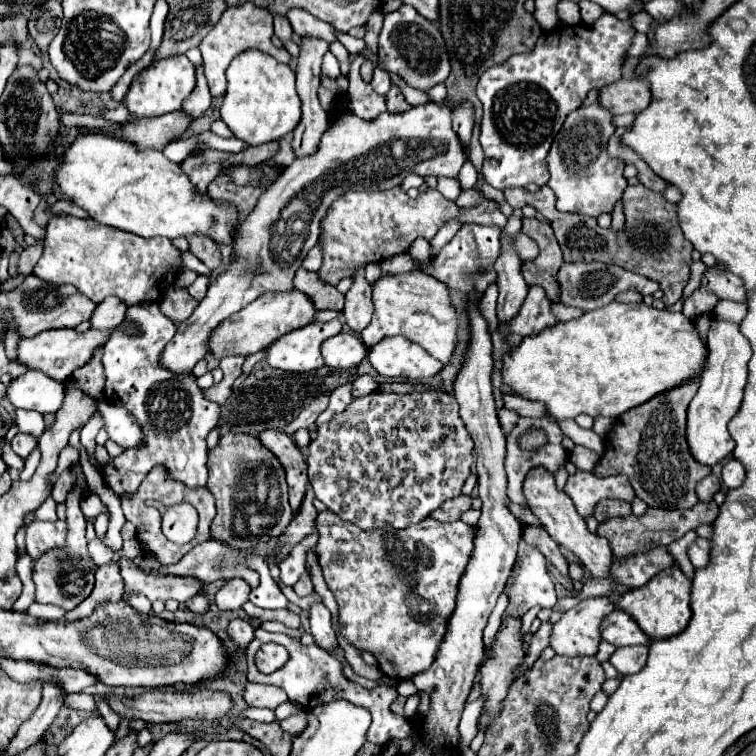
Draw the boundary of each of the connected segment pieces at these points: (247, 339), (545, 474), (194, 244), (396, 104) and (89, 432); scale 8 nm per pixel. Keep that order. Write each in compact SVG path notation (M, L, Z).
M299 290L291 292L267 292L259 296L255 302L247 304L247 308L231 314L231 318L225 318L209 336L209 352L221 360L225 356L249 356L263 348L267 348L271 342L281 338L283 334L303 328L309 324L315 316L313 302Z
M543 466L531 468L527 478L525 478L523 492L525 492L525 498L527 498L527 504L529 504L531 512L541 520L541 524L545 526L549 536L555 542L559 542L559 546L563 546L563 548L571 550L575 556L579 556L581 564L591 572L593 578L607 578L607 574L611 572L611 562L613 562L609 542L605 538L599 538L597 534L591 534L587 530L587 524L577 514L571 498L565 492L557 490L553 474L549 470L543 470Z
M191 236L187 240L189 240L189 252L195 254L211 272L215 272L221 264L219 246L213 240L203 238L203 236Z
M391 86L385 100L387 100L387 112L391 112L391 114L401 114L401 112L407 112L407 108L411 108L411 104L405 102L405 98L397 86Z
M95 412L93 416L91 416L91 420L83 426L83 430L81 430L81 444L83 444L83 448L87 450L87 454L89 454L89 462L95 466L95 470L99 470L99 462L95 460L95 456L93 456L93 452L95 452L95 436L97 436L97 432L103 428L103 418L99 418L99 414Z

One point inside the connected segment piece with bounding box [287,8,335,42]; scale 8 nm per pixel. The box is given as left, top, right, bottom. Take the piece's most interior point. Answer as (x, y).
(302, 22)

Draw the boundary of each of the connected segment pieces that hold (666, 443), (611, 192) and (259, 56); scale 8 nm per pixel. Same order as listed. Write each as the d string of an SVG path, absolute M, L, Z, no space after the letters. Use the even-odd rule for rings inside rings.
M697 380L687 382L615 418L611 432L605 436L605 454L601 456L593 474L599 478L615 474L629 476L637 498L641 498L649 508L673 510L695 506L699 500L695 494L695 484L711 474L707 466L693 460L685 440L687 406L695 396L697 386Z
M593 102L591 106L573 110L557 132L547 156L547 166L551 172L549 186L557 196L559 212L597 218L603 212L611 214L613 206L621 200L621 194L627 188L627 180L623 178L625 164L619 158L611 158L607 154L607 142L615 132L615 126L611 130L611 118L613 116L609 110L601 108L599 102Z
M247 50L231 62L227 80L229 86L219 112L235 138L243 140L247 146L261 146L281 140L295 130L301 118L301 100L295 92L295 72L287 64L279 64L259 50Z

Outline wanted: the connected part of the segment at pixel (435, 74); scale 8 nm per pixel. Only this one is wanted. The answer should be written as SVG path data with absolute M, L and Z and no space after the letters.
M407 4L395 12L385 14L383 30L379 36L379 66L387 72L399 74L411 88L421 92L429 92L433 86L445 82L451 72L449 54L443 36L439 34L439 26L423 18Z

